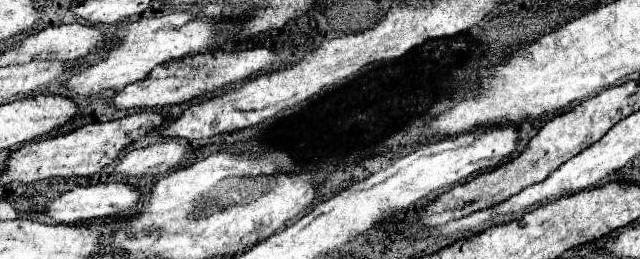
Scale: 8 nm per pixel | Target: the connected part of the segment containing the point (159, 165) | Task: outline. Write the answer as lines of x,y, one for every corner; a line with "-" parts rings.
175,141
155,143
145,149
127,151
125,157
119,161
119,165
115,167
115,171
125,177
161,175
167,173
169,169
175,169
183,161
185,153
187,153
185,147

